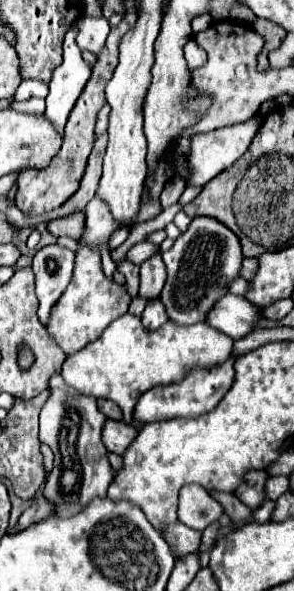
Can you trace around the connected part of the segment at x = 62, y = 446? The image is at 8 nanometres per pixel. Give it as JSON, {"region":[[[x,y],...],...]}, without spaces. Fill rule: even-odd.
{"region":[[[60,372],[50,378],[48,390],[50,396],[40,412],[40,442],[48,444],[50,450],[54,452],[54,468],[46,480],[44,496],[52,504],[56,504],[56,514],[66,518],[78,514],[78,510],[84,508],[92,498],[96,496],[104,498],[110,482],[114,480],[114,470],[108,462],[108,452],[100,438],[106,416],[102,416],[102,412],[98,410],[96,398],[76,392],[62,380]],[[68,412],[76,412],[80,416],[76,436],[68,436],[70,434],[70,424],[66,424],[70,422]]]}

